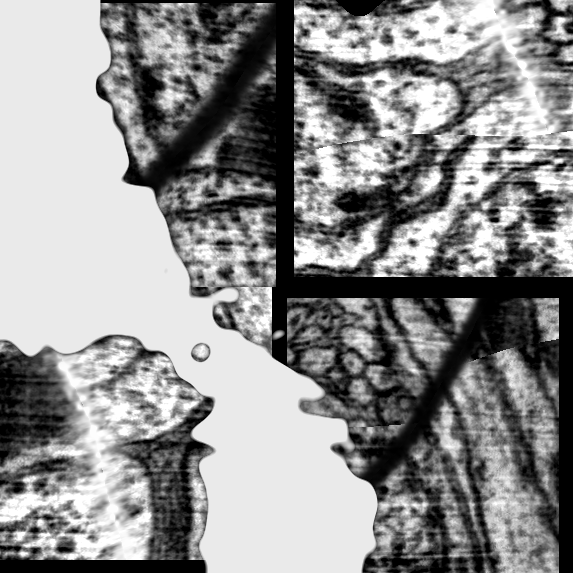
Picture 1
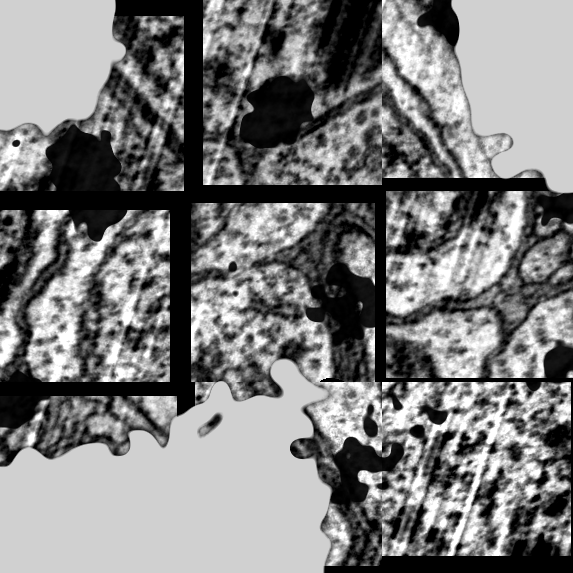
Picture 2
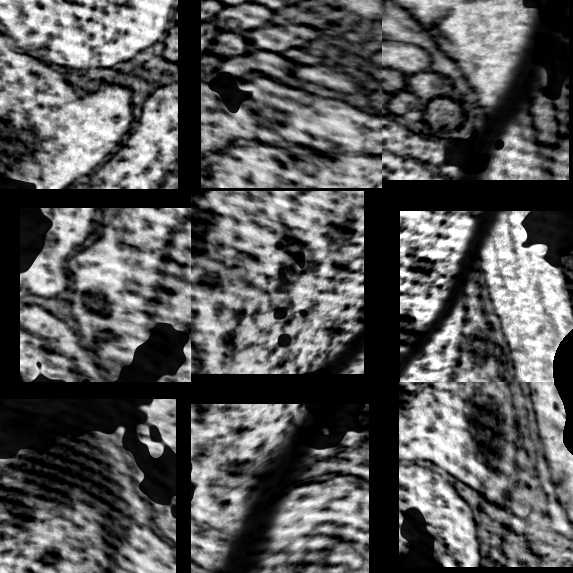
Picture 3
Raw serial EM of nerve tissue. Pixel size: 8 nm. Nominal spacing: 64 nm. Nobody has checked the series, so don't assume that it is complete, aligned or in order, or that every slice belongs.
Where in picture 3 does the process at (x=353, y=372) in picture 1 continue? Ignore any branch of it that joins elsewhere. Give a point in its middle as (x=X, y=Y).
(x=390, y=80)

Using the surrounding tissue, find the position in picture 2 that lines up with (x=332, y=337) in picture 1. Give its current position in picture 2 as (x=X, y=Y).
(x=81, y=428)

